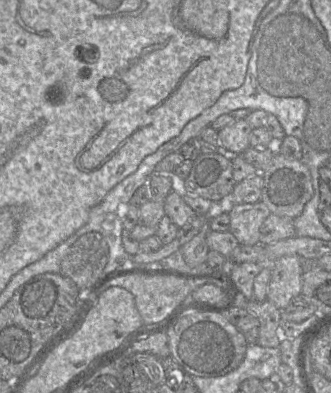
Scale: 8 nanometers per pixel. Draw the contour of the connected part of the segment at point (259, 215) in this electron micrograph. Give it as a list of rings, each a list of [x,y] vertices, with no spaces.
[[[262,201],[233,204],[229,210],[229,231],[235,236],[239,245],[257,245],[260,243],[260,228],[270,214]]]

